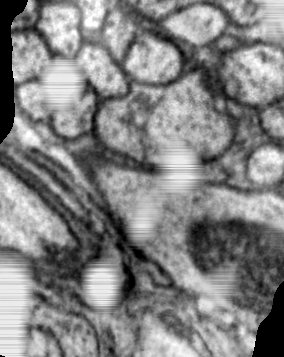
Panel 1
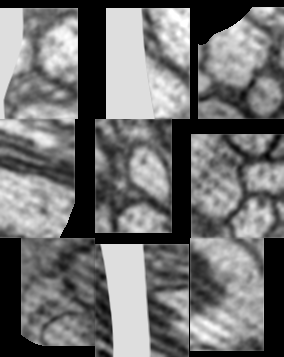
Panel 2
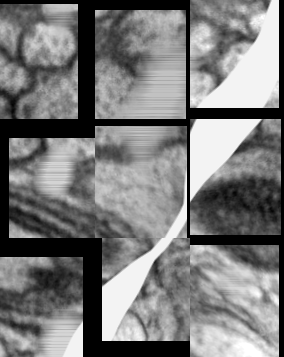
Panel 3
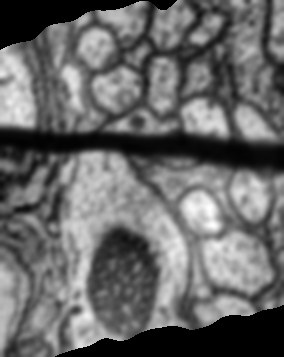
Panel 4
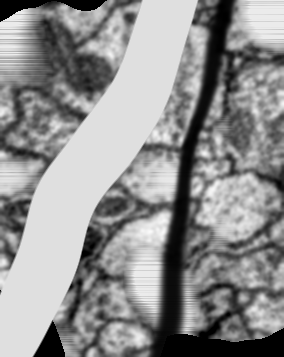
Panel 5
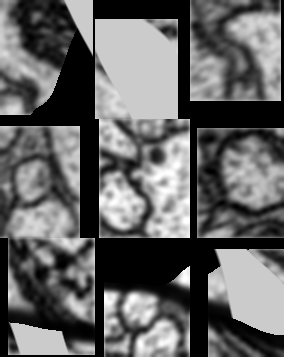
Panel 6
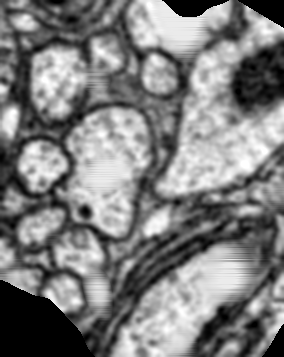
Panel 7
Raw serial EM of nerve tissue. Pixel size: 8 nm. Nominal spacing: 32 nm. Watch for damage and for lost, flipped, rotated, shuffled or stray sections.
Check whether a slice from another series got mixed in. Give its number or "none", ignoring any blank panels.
5

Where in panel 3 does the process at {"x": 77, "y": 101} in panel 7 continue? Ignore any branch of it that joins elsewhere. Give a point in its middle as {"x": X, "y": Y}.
{"x": 160, "y": 28}

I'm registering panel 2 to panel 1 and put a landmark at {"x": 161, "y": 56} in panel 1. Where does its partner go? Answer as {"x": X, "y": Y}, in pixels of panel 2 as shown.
{"x": 143, "y": 217}

